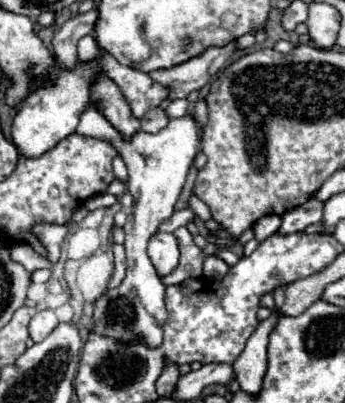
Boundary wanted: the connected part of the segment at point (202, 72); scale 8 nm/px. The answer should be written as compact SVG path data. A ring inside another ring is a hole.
M230 41L222 47L206 47L200 55L170 67L152 71L152 81L164 85L168 89L168 99L184 99L192 91L200 91L208 81L216 77L216 73L234 57L238 49L236 41Z

